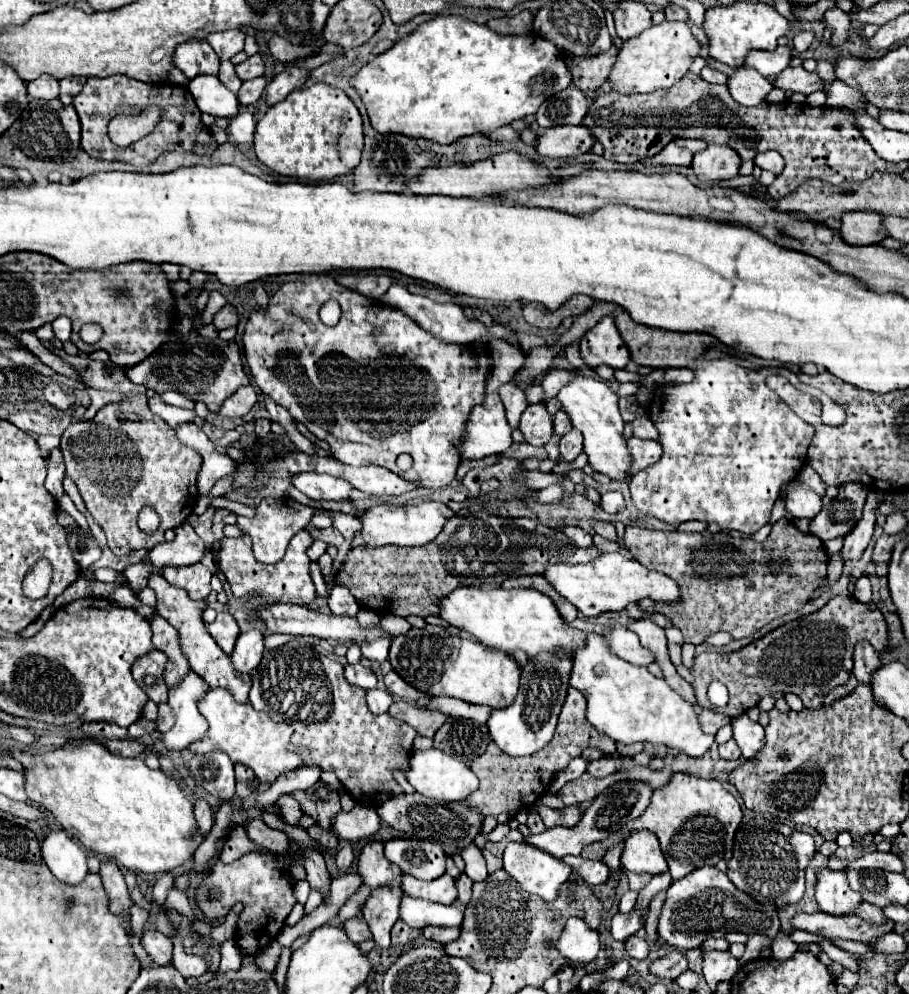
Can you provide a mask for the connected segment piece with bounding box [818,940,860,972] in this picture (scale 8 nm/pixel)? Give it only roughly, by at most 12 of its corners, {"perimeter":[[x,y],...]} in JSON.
{"perimeter":[[829,940],[818,944],[831,960],[859,972],[859,963]]}

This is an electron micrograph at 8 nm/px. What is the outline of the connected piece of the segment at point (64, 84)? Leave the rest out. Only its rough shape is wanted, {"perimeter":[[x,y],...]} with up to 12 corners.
{"perimeter":[[63,78],[61,100],[71,104],[71,100],[81,92],[85,80],[83,78]]}

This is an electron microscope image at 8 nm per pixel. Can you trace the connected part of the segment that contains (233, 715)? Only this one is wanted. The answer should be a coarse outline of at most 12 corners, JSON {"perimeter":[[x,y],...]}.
{"perimeter":[[223,688],[197,702],[209,722],[189,746],[221,750],[263,784],[297,770],[289,724]]}

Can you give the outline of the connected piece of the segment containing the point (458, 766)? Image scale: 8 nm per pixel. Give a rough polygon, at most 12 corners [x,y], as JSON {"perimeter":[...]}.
{"perimeter":[[437,748],[413,752],[407,780],[437,802],[479,788],[467,764]]}

